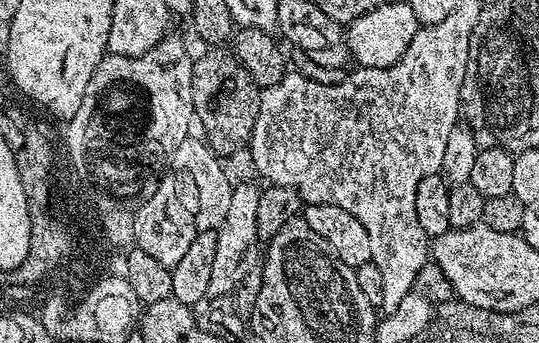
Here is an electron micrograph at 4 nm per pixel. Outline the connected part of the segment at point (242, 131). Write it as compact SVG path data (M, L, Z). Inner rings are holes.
M218 47L213 51L206 51L210 53L194 61L194 70L191 73L194 115L197 124L202 124L202 129L206 132L205 144L215 154L234 153L241 145L243 148L249 142L252 127L256 123L260 92L259 85L250 78L237 58L224 50L226 49Z

